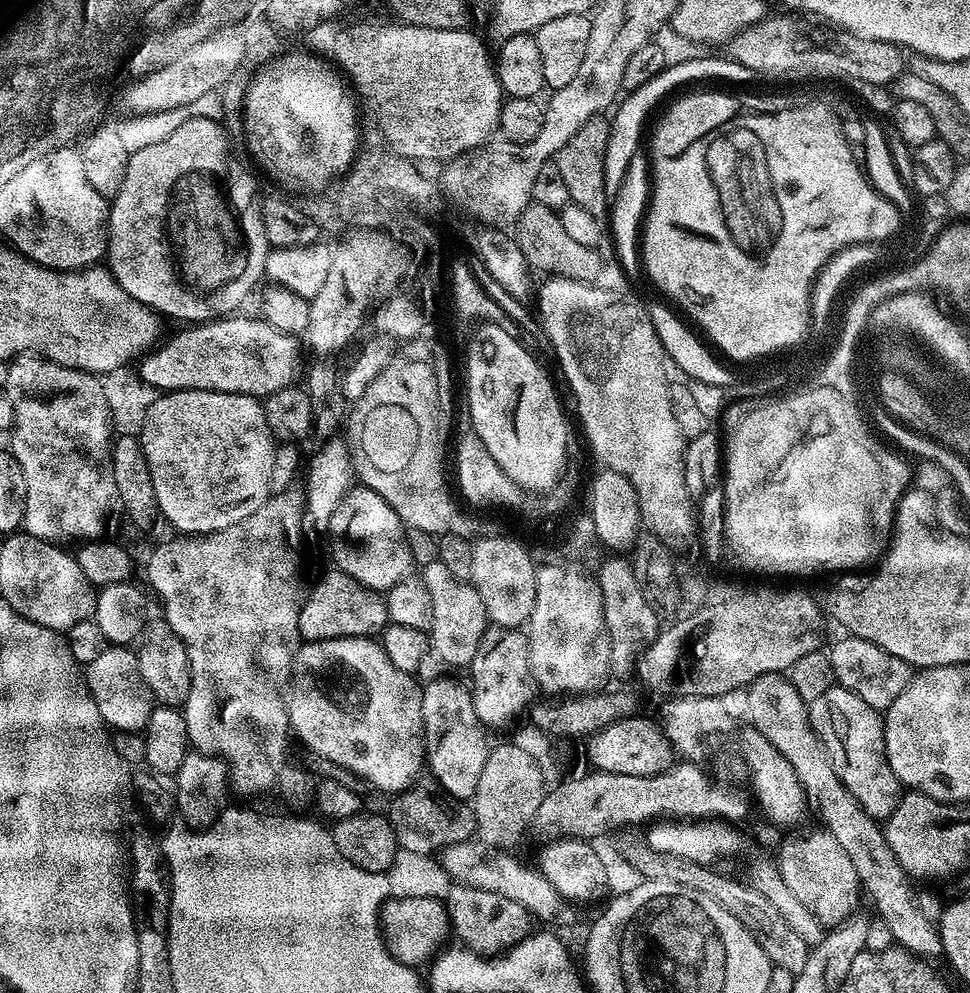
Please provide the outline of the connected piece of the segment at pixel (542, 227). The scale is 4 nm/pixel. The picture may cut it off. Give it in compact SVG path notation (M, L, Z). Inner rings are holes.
M538 203L528 205L518 221L515 229L518 246L522 254L528 259L533 269L541 268L544 274L555 274L574 278L575 280L599 281L599 276L604 272L604 260L597 249L590 246L582 246L562 226L560 214Z

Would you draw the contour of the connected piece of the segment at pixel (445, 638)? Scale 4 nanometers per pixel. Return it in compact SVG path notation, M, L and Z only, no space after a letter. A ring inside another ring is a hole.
M437 558L422 568L422 579L426 590L430 593L432 609L434 609L434 626L430 633L430 648L448 664L471 665L474 654L478 654L478 642L482 642L482 634L490 627L486 614L486 602L482 602L482 594L471 582L454 578L446 566Z

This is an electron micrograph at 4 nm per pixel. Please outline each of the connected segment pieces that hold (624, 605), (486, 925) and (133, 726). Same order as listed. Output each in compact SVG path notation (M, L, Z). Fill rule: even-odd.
M612 554L598 571L598 583L602 594L604 621L610 638L611 671L620 676L632 676L637 659L656 641L662 631L661 617L650 606L643 594L642 586L638 586L638 578L634 578L631 559L620 554Z
M453 883L451 887L446 895L450 928L454 936L460 939L457 941L471 952L478 952L481 956L507 952L533 931L532 917L522 906L518 906L518 902L510 902L510 898L502 898L502 894L478 890L465 884Z
M109 646L100 657L94 658L94 662L86 665L83 673L94 706L98 706L98 714L102 714L109 729L143 733L144 727L150 722L154 701L152 691L138 670L135 651L128 646Z

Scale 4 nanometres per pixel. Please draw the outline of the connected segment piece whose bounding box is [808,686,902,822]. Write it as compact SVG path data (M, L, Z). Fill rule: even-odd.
M834 686L826 690L822 698L808 704L808 717L842 786L867 816L877 822L887 820L900 800L902 785L894 770L890 770L884 749L883 715L877 709L866 706L858 694L850 694L850 690Z

